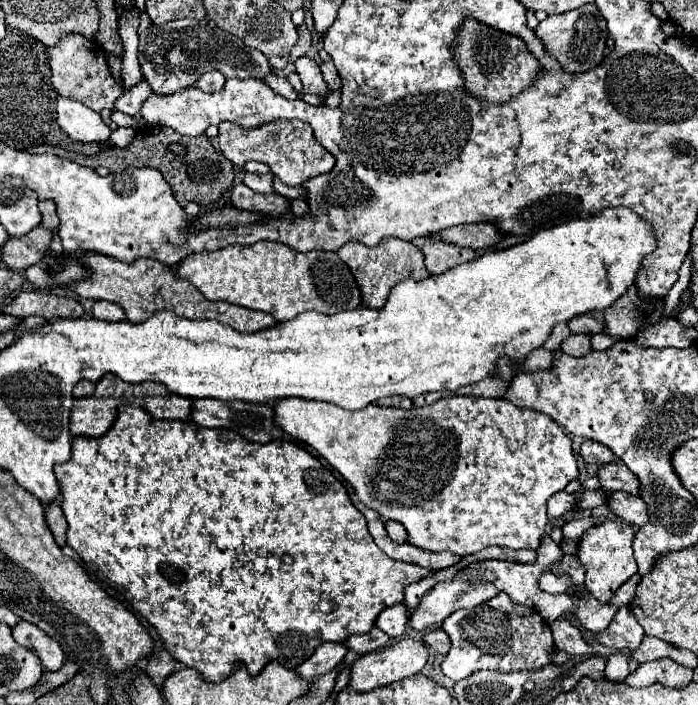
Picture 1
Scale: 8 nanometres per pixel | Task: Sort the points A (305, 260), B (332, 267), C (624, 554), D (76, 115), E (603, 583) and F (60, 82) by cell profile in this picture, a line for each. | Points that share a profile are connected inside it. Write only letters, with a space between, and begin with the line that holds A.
A B
C E
D
F

